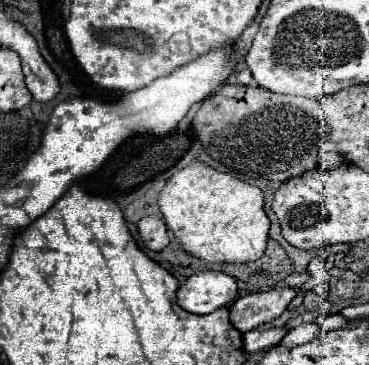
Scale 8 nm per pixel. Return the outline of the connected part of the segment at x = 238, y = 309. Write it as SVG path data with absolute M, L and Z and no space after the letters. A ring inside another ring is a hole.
M274 287L262 293L250 293L236 299L230 307L230 323L240 331L250 331L262 323L268 323L282 315L288 303L294 299L292 287Z

